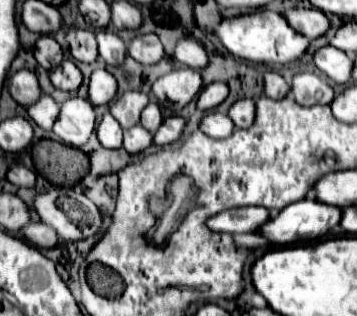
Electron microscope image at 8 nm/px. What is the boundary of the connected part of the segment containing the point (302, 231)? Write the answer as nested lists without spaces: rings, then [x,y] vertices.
[[[303,198],[271,216],[259,228],[259,234],[273,244],[307,242],[325,236],[333,226],[339,224],[339,220],[339,208],[329,208],[325,204],[317,204],[317,200]]]

